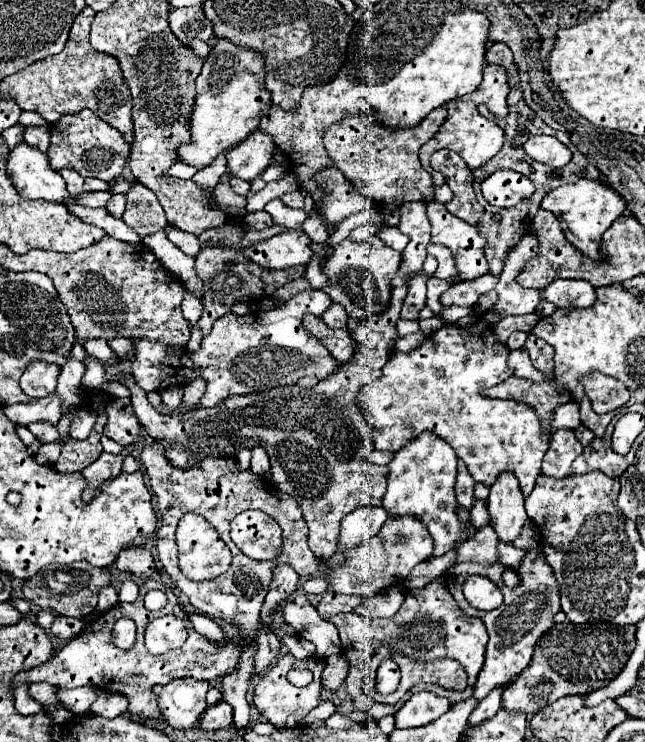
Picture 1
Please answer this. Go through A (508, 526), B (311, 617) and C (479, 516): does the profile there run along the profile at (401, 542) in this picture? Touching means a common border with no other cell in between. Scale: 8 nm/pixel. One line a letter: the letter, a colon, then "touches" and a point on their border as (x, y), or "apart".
A: apart
B: apart
C: apart

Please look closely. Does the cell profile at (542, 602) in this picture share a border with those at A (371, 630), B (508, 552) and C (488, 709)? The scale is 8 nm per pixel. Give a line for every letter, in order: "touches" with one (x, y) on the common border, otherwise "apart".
A: touches (481, 622)
B: touches (523, 560)
C: touches (488, 694)

